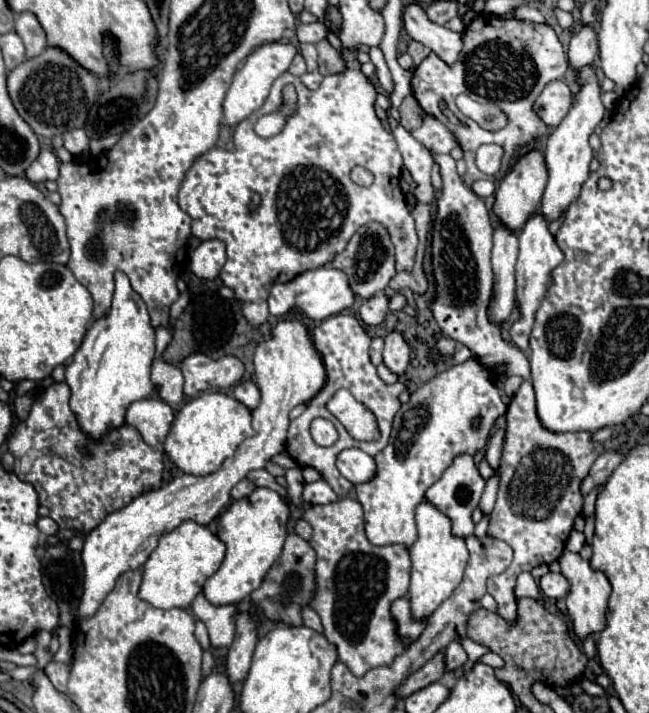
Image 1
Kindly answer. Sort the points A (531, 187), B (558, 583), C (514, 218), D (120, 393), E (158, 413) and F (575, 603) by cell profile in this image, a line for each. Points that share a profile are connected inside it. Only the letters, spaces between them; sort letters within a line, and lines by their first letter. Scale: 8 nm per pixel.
A C
B
D
E
F

